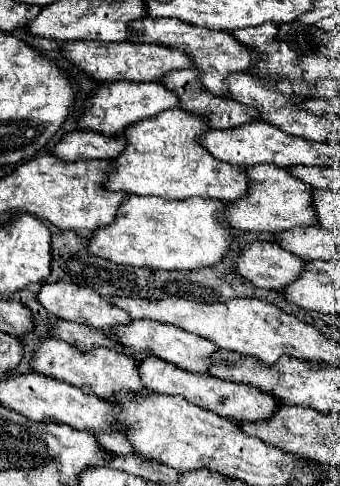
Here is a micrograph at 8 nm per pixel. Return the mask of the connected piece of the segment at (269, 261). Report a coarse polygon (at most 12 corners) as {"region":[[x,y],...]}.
{"region":[[273,242],[239,252],[233,272],[281,290],[303,264]]}

